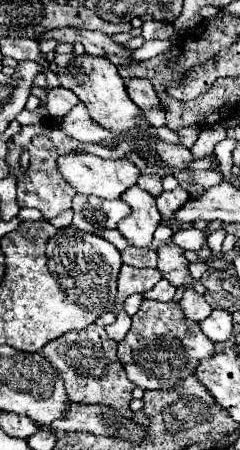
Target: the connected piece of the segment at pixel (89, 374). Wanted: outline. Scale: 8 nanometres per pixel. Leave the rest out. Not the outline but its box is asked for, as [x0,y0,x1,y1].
[41,325,135,417]

